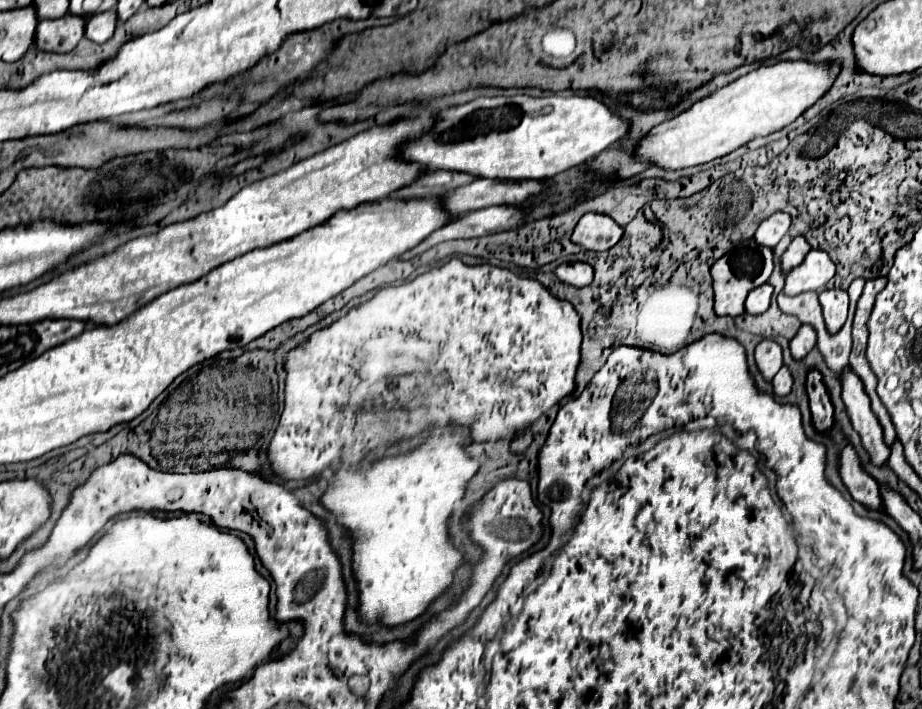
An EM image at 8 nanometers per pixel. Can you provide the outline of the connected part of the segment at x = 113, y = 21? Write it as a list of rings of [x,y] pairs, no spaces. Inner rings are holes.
[[[115,10],[109,12],[101,12],[97,16],[91,16],[87,20],[87,28],[85,28],[85,36],[97,44],[107,42],[117,26],[117,18],[115,18]]]

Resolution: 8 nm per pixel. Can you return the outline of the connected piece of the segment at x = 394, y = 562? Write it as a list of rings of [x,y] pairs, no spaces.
[[[433,434],[419,448],[407,454],[385,456],[373,464],[355,466],[353,470],[341,468],[333,474],[319,502],[337,516],[337,522],[353,540],[351,570],[357,582],[363,624],[379,624],[383,628],[405,626],[421,618],[429,604],[441,598],[441,594],[453,586],[454,571],[469,561],[449,540],[447,522],[455,510],[457,500],[465,496],[469,480],[477,472],[479,462],[469,458],[465,448],[451,434]]]

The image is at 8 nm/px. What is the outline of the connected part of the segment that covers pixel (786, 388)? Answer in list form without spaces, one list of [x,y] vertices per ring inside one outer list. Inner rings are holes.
[[[783,366],[783,368],[775,374],[775,378],[771,380],[771,384],[773,384],[773,392],[775,392],[777,396],[787,396],[787,394],[791,392],[793,378],[791,378],[787,366]]]

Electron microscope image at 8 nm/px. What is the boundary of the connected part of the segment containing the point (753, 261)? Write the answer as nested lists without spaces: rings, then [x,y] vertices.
[[[753,240],[735,246],[723,258],[719,258],[711,268],[713,290],[715,290],[715,314],[731,316],[731,318],[745,314],[743,304],[745,304],[747,294],[753,288],[765,284],[769,280],[771,272],[773,272],[773,250],[771,248],[761,248]]]

